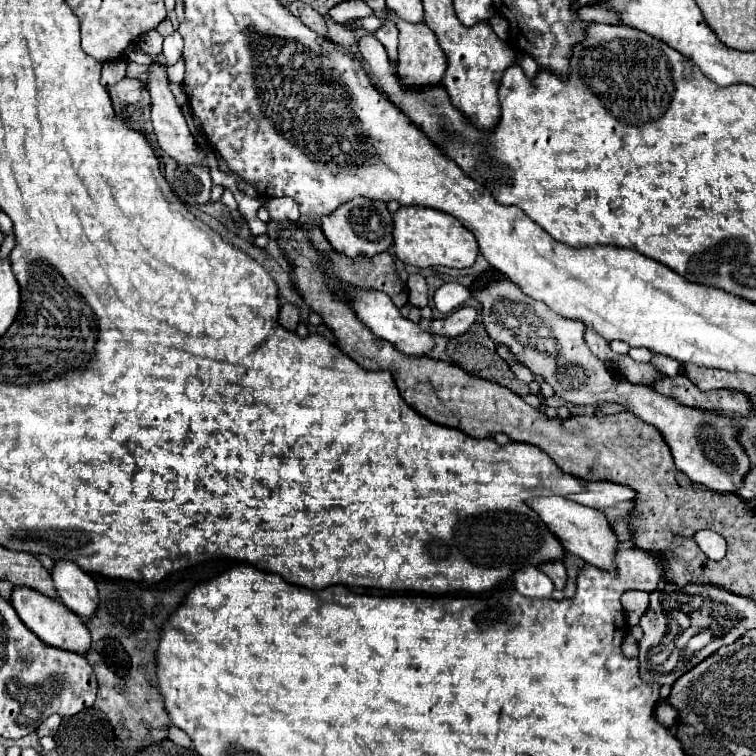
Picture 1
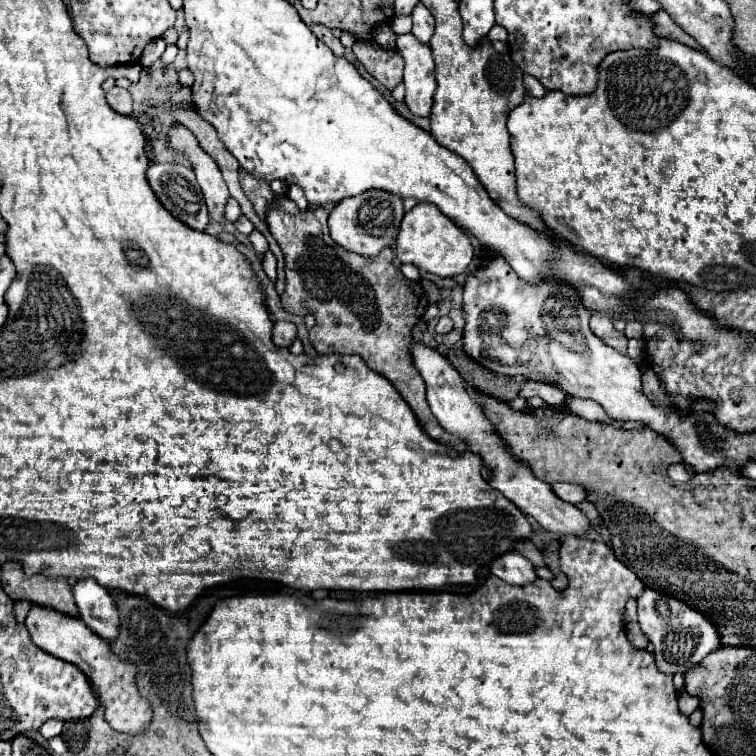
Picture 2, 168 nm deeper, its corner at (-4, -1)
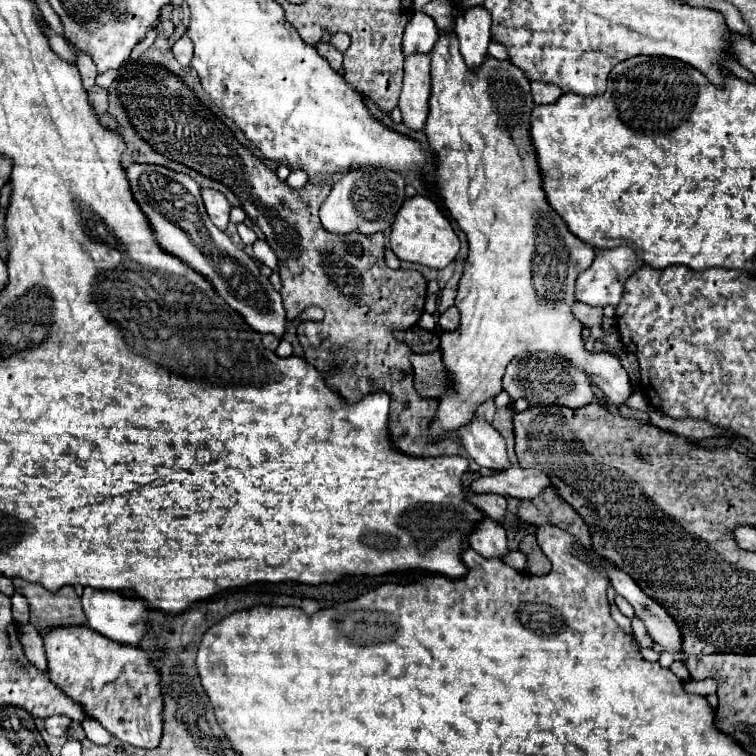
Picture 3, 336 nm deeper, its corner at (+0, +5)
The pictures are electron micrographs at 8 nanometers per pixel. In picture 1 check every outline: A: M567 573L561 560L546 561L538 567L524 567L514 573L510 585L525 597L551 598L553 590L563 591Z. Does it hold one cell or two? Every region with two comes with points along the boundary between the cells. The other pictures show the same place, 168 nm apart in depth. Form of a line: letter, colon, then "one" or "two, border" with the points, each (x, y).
A: two, border (537, 568), (550, 579), (555, 588)

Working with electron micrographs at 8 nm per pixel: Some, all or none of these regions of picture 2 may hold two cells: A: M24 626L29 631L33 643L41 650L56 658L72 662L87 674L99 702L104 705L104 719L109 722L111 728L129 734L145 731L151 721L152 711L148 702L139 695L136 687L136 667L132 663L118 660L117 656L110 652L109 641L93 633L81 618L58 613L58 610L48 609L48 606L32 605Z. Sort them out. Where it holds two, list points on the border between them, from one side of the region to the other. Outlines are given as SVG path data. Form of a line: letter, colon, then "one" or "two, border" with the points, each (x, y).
A: one

